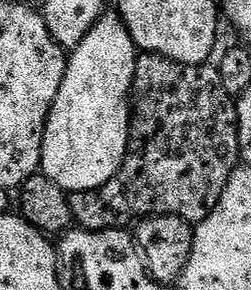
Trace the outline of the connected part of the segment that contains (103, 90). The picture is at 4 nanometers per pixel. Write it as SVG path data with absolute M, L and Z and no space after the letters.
M117 24L101 26L98 35L85 37L71 52L65 77L46 123L41 172L51 180L49 182L53 186L72 195L95 191L118 177L130 150L134 113L130 111L128 99L136 79L140 53L125 24Z

